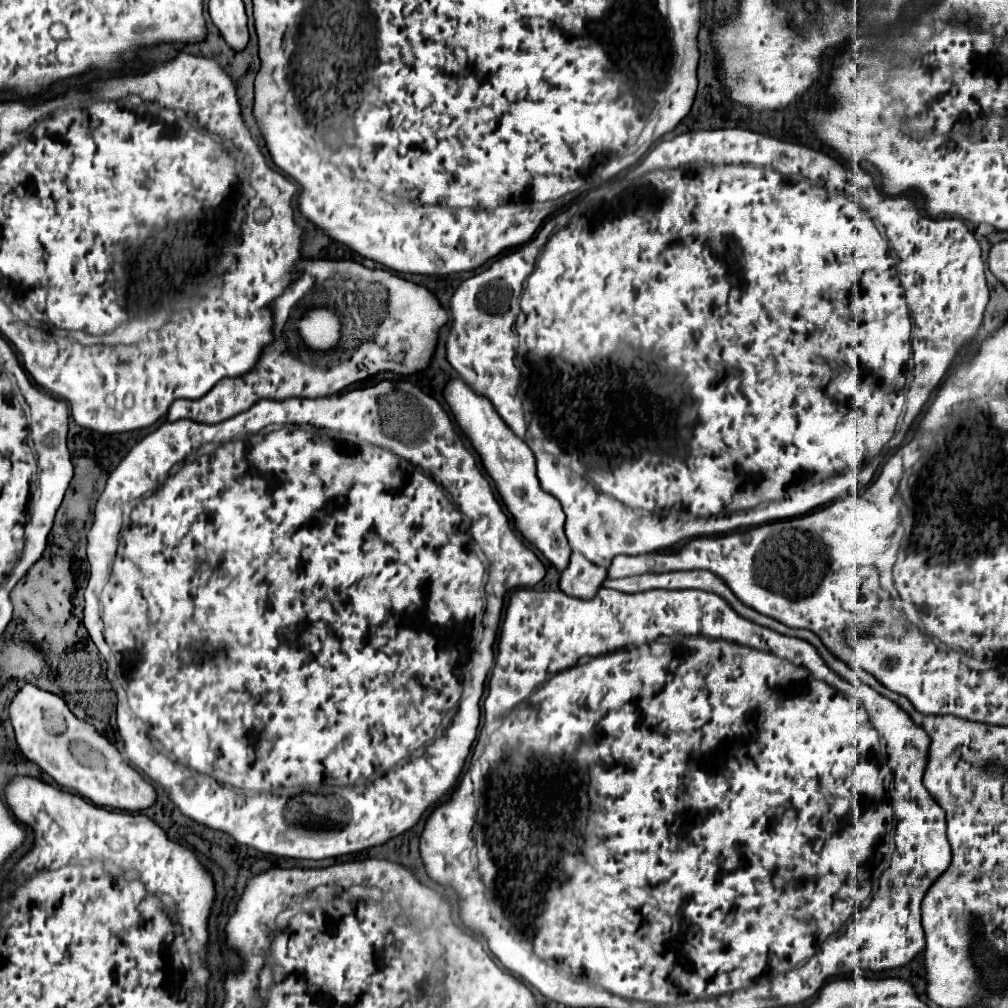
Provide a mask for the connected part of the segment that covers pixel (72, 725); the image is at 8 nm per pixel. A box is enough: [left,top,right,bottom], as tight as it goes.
[8,684,154,812]

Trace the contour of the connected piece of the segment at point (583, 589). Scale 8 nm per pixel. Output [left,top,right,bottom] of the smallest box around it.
[560,552,606,598]

